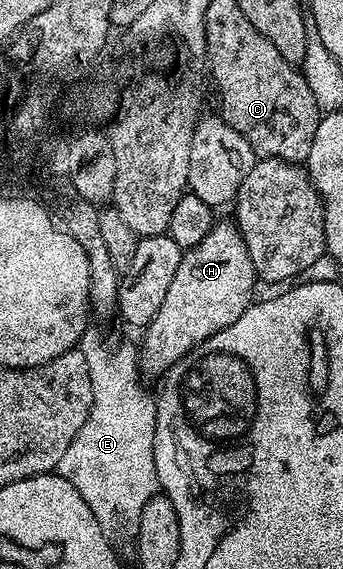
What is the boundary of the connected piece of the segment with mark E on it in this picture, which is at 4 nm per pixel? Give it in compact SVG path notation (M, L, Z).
M89 327L80 339L79 347L87 359L87 371L91 371L93 406L83 427L79 427L79 435L71 439L71 447L63 451L63 459L59 459L55 472L58 477L67 479L67 483L71 483L71 487L75 487L79 495L83 495L83 503L91 507L91 515L99 519L106 533L116 535L120 529L133 531L136 530L143 507L147 507L147 503L159 489L155 471L157 403L154 394L145 390L146 382L143 380L136 344L128 345L121 341L116 345L113 341L105 341L99 330Z

